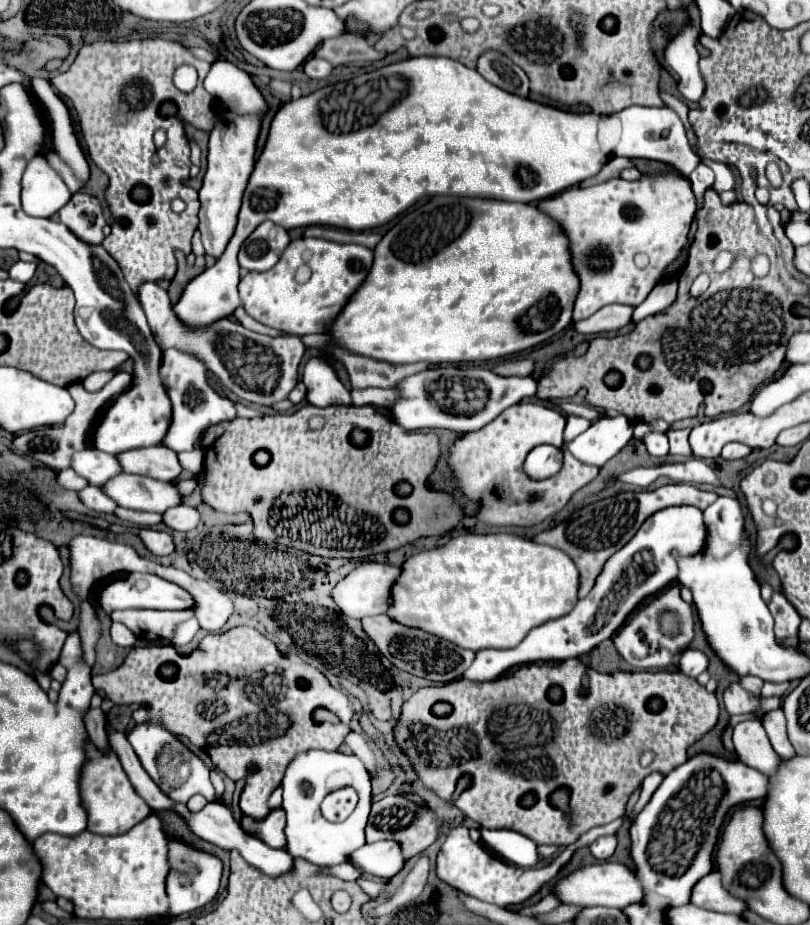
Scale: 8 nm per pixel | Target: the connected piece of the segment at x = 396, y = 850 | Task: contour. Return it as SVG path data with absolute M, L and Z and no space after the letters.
M394 840L364 844L362 848L358 848L350 856L350 862L366 874L388 878L388 880L392 876L396 876L406 866L406 858L402 854L402 848Z

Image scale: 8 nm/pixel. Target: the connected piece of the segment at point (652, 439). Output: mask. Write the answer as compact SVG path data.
M650 432L644 436L644 444L652 456L666 456L668 454L668 438L664 432Z

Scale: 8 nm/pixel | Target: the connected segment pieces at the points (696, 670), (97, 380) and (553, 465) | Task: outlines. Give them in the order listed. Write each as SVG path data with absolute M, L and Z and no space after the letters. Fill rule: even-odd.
M688 648L686 652L682 652L682 660L678 660L678 670L692 678L696 678L706 668L708 668L708 658L700 650Z
M94 372L94 374L90 374L90 376L86 376L84 380L82 380L82 386L88 390L88 392L96 392L96 390L100 390L104 384L106 384L106 380L110 380L114 376L114 372Z
M536 446L524 460L524 472L532 480L544 480L560 472L564 454L556 446Z

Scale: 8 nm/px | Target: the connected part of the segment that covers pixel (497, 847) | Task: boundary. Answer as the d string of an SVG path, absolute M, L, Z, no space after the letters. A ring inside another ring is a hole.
M482 828L482 840L490 850L494 850L506 862L512 862L522 868L534 868L542 862L538 846L514 830L488 830Z

